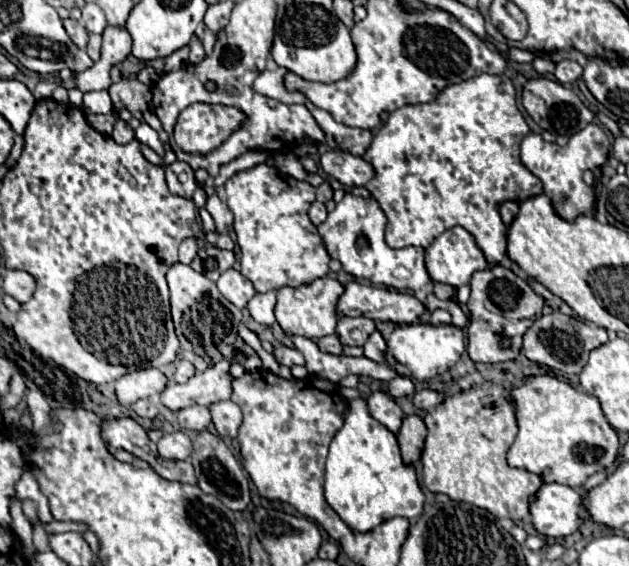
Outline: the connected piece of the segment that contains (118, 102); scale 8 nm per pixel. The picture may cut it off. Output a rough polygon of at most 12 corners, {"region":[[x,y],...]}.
{"region":[[122,78],[108,88],[116,108],[144,112],[150,88],[136,78]]}

